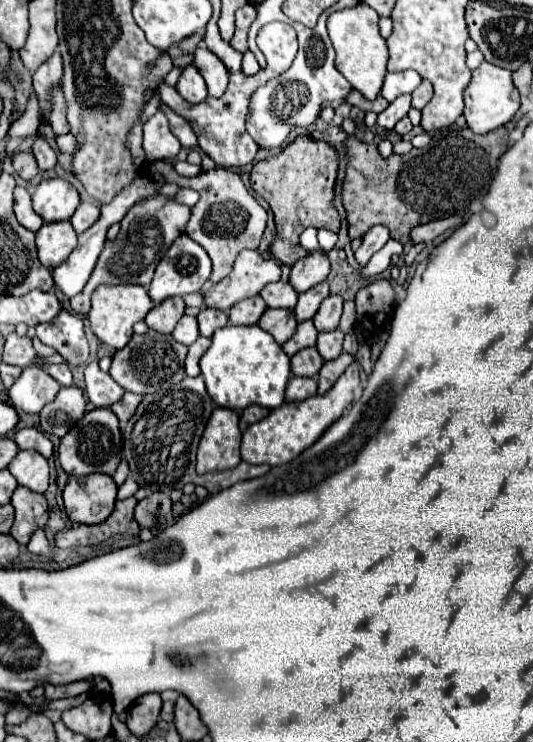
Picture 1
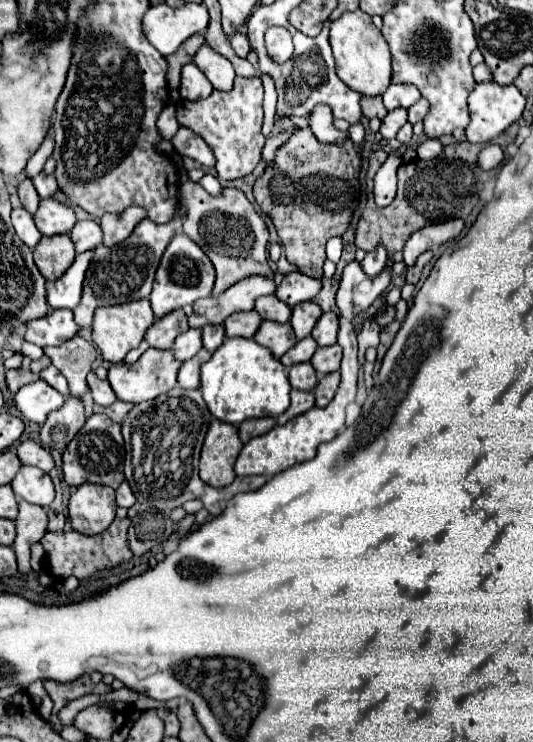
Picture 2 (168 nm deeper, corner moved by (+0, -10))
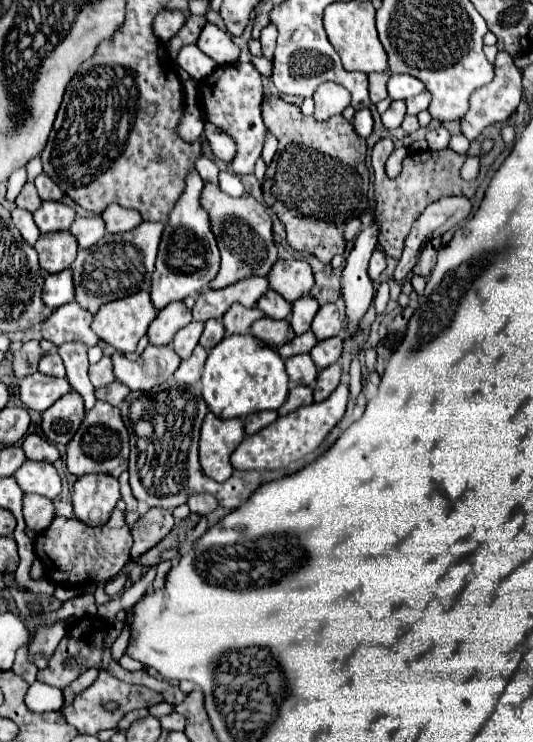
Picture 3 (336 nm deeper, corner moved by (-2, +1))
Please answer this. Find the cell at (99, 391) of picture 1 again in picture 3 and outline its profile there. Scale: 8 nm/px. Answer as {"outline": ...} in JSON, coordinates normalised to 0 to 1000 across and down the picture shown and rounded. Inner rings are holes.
{"outline":[[[191,481],[180,492],[169,492],[169,513],[180,524],[199,522],[203,516],[214,513],[214,503],[210,503],[210,487],[206,481]]]}

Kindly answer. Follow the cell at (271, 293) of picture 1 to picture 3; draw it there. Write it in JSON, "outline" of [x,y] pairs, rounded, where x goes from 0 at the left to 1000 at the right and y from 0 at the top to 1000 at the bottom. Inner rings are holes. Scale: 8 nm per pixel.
{"outline":[[[503,389],[503,392],[488,400],[488,406],[484,406],[484,416],[492,416],[499,427],[537,430],[537,427],[544,425],[548,411],[544,411],[529,398],[522,398],[518,392]]]}

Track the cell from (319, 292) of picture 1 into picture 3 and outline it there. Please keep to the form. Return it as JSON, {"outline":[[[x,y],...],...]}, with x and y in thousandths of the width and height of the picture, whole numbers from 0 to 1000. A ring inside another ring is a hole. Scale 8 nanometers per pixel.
{"outline":[[[582,398],[563,400],[555,408],[548,408],[548,427],[544,427],[544,438],[552,443],[555,451],[567,451],[582,443],[582,435],[597,419],[597,406]]]}

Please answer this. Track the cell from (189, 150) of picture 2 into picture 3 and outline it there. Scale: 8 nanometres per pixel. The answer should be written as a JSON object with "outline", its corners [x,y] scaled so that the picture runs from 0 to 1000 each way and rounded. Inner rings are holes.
{"outline":[[[386,166],[383,174],[386,174],[386,187],[390,187],[394,198],[398,198],[398,206],[409,214],[432,220],[435,212],[443,209],[443,193],[435,190],[435,185],[428,185],[428,179],[405,174],[405,168],[398,168],[398,166]]]}

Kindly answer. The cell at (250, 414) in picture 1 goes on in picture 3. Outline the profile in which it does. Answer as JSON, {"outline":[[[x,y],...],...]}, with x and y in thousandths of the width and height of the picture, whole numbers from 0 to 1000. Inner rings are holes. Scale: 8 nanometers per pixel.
{"outline":[[[488,554],[488,557],[473,557],[465,562],[458,562],[458,575],[462,575],[462,586],[477,586],[488,578],[503,575],[507,570],[514,570],[522,565],[518,554]]]}

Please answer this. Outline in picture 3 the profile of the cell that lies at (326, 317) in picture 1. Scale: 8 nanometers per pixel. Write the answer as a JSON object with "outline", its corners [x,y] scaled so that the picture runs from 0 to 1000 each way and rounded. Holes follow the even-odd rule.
{"outline":[[[612,408],[597,416],[589,433],[585,433],[585,446],[593,449],[593,457],[615,457],[627,454],[642,446],[642,433],[634,425],[634,416],[627,408]]]}

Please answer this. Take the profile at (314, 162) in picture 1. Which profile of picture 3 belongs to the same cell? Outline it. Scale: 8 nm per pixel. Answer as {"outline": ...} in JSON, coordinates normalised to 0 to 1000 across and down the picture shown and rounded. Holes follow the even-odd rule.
{"outline":[[[518,128],[495,131],[492,160],[503,177],[514,179],[522,187],[522,204],[495,239],[495,271],[537,306],[540,330],[555,338],[578,338],[615,357],[630,341],[642,341],[649,336],[649,301],[660,292],[675,292],[690,279],[690,228],[683,220],[687,190],[668,182],[660,166],[649,163],[642,155],[627,155],[615,163],[593,163],[589,158],[567,155],[563,144],[544,142]]]}

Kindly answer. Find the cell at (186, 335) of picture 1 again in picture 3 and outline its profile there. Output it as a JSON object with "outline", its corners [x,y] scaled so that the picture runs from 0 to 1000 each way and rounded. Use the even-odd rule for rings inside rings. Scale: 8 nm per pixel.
{"outline":[[[360,433],[356,438],[349,438],[345,443],[338,443],[326,454],[326,473],[338,478],[338,484],[353,484],[364,473],[364,468],[371,465],[371,457],[379,451],[379,443],[383,443],[383,435],[368,435]]]}

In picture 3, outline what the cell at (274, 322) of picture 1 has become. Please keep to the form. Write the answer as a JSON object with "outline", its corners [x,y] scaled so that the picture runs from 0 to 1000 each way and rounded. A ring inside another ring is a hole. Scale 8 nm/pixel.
{"outline":[[[507,427],[484,430],[473,438],[469,451],[477,451],[488,460],[495,460],[510,470],[522,470],[525,465],[540,462],[544,457],[552,457],[552,449],[548,449],[548,441],[544,441],[540,433],[518,433],[518,430],[507,430]]]}

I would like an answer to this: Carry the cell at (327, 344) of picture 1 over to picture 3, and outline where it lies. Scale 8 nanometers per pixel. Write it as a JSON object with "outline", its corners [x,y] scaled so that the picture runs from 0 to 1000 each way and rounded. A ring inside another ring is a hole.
{"outline":[[[619,454],[619,457],[597,460],[582,473],[582,481],[585,481],[589,492],[597,495],[597,500],[630,489],[638,484],[638,478],[642,478],[642,454]]]}

